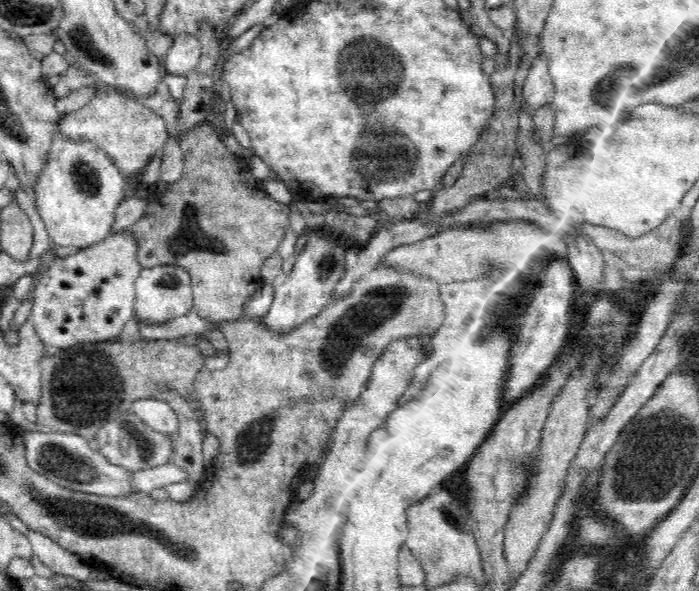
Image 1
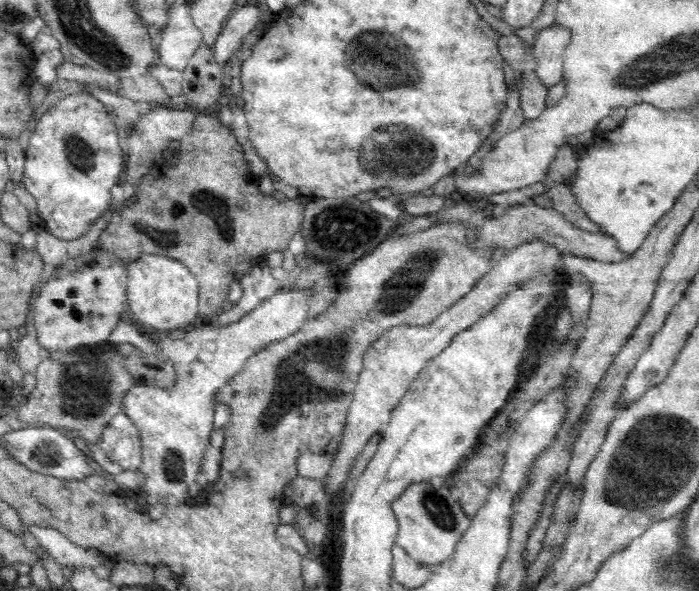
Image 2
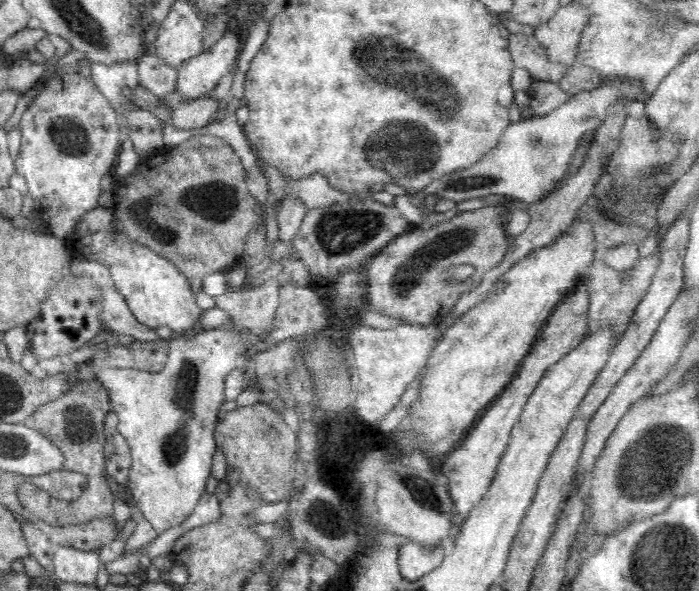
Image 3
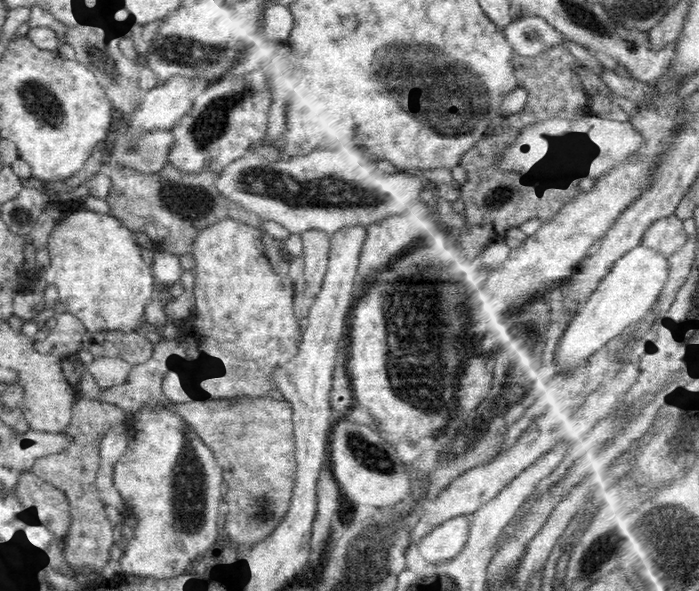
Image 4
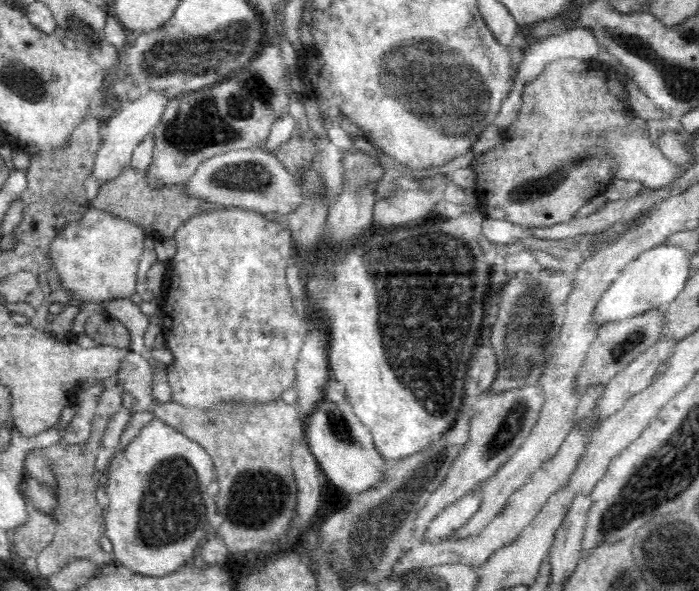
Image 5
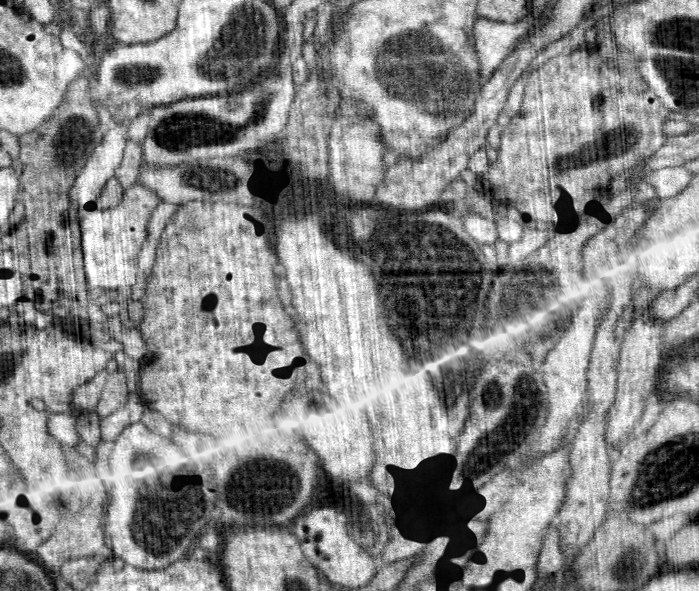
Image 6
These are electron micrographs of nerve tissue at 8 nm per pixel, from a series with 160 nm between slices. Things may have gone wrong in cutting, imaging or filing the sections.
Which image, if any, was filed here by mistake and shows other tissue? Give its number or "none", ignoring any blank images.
none

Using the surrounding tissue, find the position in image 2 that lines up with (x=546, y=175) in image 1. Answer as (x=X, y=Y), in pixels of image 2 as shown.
(x=548, y=171)

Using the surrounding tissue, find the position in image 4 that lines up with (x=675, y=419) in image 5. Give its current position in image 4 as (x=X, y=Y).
(x=671, y=414)

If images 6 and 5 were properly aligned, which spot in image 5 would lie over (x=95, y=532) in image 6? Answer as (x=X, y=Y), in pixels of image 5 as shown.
(x=90, y=534)

